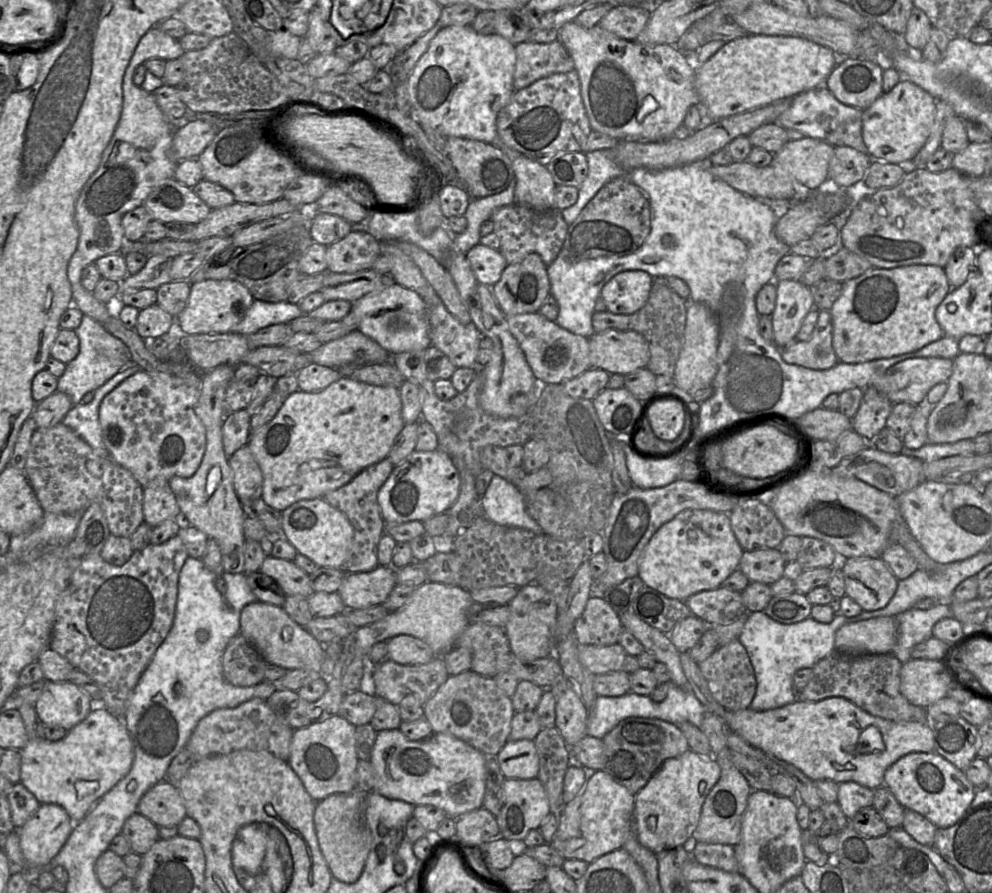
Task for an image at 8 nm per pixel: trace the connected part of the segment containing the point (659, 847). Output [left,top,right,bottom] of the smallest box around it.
[633,749,720,854]

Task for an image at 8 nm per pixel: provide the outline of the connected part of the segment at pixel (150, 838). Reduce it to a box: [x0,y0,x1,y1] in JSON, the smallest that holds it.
[121,812,160,856]

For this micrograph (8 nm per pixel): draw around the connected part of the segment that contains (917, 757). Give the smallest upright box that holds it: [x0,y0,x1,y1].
[882,752,976,828]

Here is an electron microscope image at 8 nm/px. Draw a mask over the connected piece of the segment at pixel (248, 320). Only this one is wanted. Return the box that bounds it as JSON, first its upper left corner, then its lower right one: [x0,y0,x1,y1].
[232,299,302,336]

